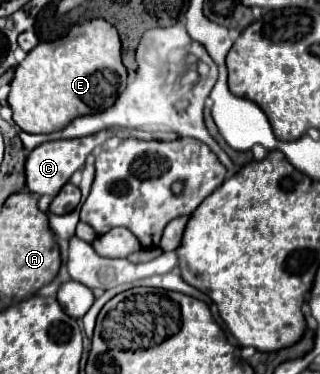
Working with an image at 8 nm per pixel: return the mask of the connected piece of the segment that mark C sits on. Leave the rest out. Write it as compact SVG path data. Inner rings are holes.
M113 127L113 129L107 129L107 131L99 131L95 135L89 135L89 137L81 137L81 139L61 139L61 141L49 141L49 143L43 143L39 147L35 147L29 155L27 155L27 161L25 161L25 177L27 177L27 187L31 193L35 195L51 195L55 197L59 193L59 189L69 181L69 177L83 167L85 163L85 157L89 153L93 153L95 147L103 145L107 137L113 137L113 135L121 135L121 129Z

